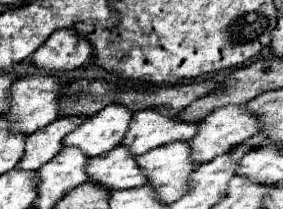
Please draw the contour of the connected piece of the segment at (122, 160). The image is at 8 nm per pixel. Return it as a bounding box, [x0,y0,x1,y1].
[85,146,147,190]

